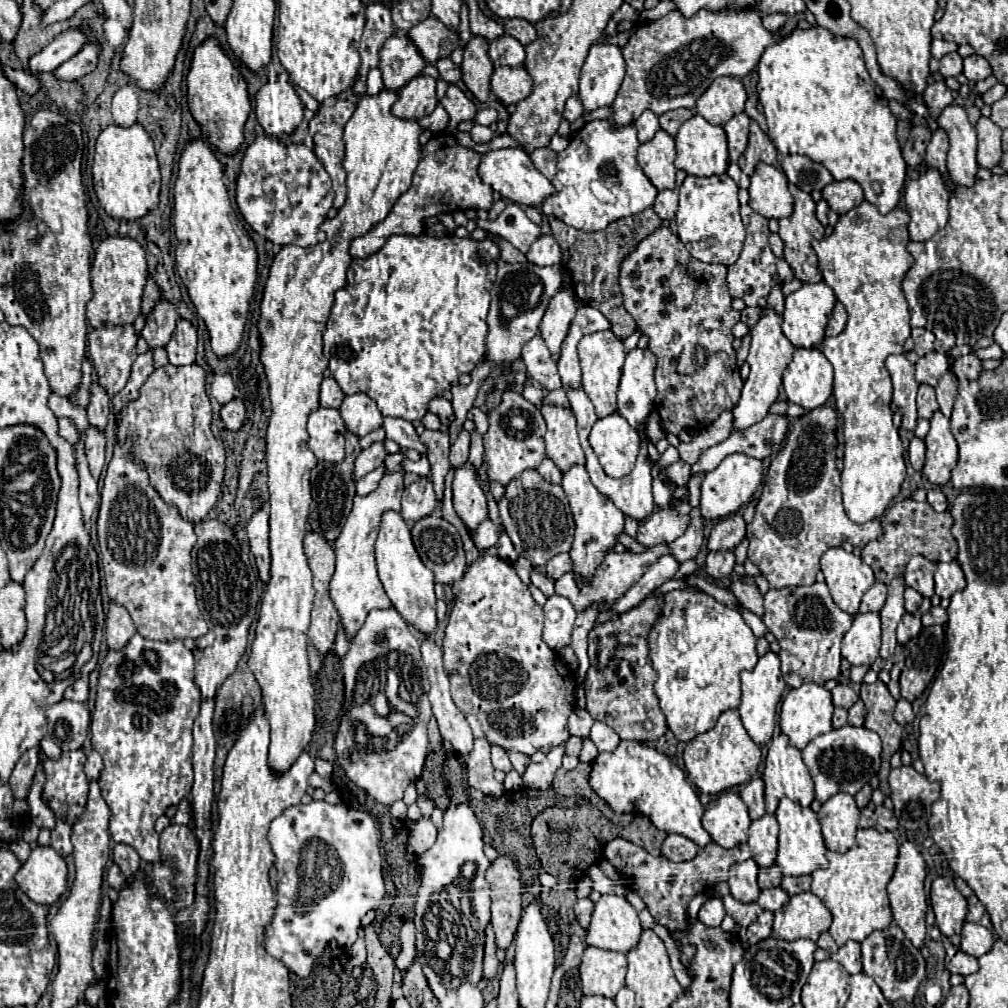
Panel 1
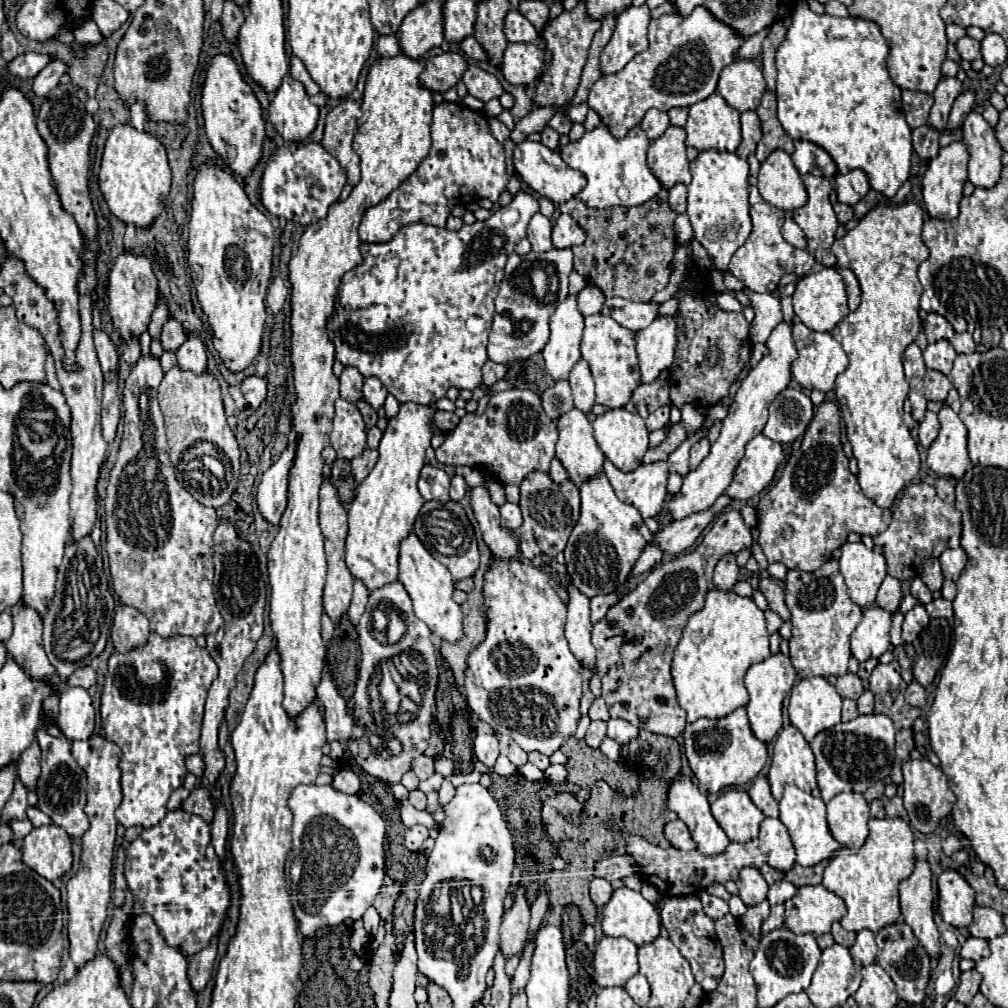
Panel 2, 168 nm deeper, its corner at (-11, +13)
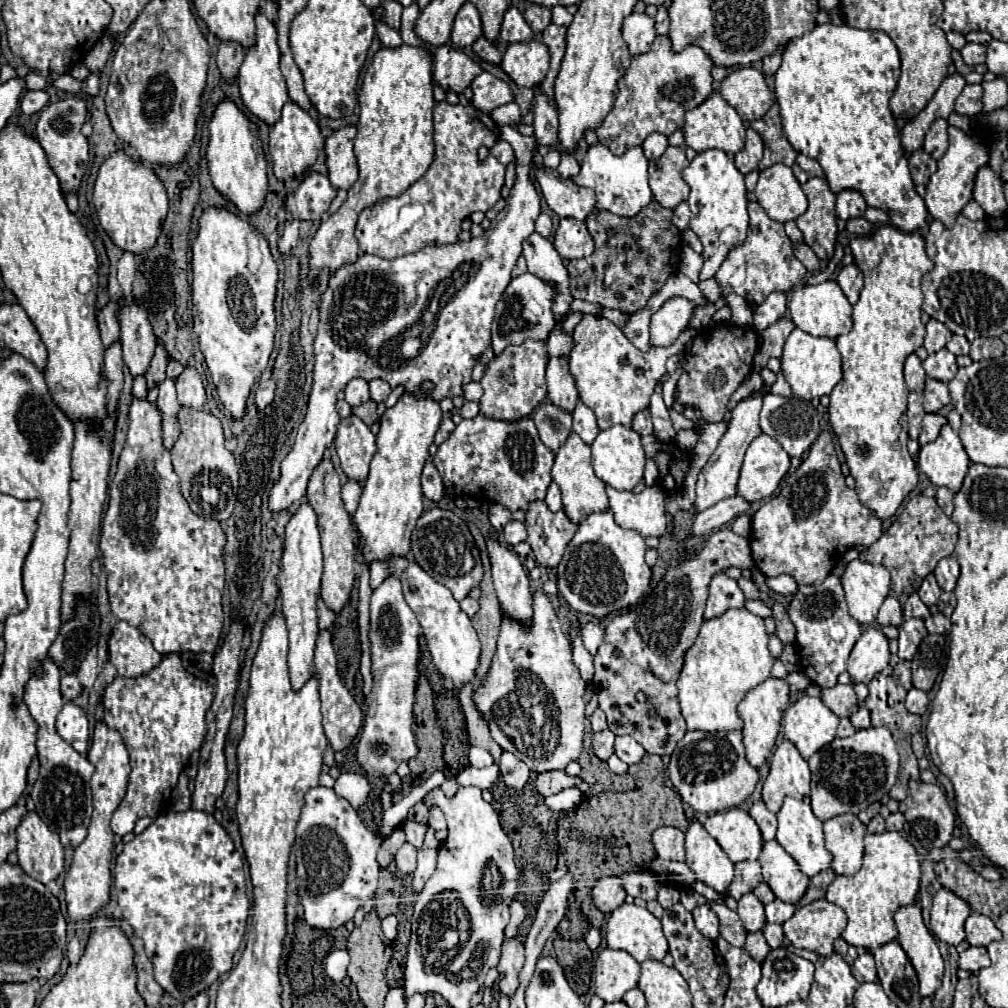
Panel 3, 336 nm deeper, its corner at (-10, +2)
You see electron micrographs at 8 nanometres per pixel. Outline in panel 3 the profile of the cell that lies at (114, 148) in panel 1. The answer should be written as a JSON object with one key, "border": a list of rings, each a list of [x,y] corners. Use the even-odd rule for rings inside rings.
{"border":[[[124,151],[112,153],[98,171],[92,201],[102,229],[116,247],[140,255],[156,245],[156,239],[162,233],[162,221],[168,211],[168,195],[162,181],[148,165],[132,159]]]}

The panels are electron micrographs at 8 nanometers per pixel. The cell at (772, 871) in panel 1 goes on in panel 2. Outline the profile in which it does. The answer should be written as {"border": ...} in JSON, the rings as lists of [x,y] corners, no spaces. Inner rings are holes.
{"border":[[[763,864],[759,870],[761,870],[763,878],[767,880],[767,884],[779,882],[779,880],[783,880],[783,876],[785,876],[785,872],[781,872],[781,870],[777,870],[777,868],[771,868],[769,864]]]}

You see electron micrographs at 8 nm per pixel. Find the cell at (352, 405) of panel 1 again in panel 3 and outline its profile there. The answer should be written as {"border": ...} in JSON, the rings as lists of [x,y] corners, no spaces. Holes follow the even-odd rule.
{"border":[[[372,379],[370,381],[370,395],[372,395],[372,399],[376,403],[386,401],[386,397],[390,395],[390,391],[392,391],[392,387],[388,385],[388,381],[384,381],[384,379]]]}

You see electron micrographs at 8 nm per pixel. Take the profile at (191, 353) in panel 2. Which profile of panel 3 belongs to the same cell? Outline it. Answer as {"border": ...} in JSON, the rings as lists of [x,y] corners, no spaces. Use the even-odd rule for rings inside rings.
{"border":[[[186,367],[182,371],[182,375],[176,379],[176,389],[178,389],[178,403],[182,407],[204,409],[206,393],[204,393],[204,385],[200,381],[200,375],[194,367]]]}

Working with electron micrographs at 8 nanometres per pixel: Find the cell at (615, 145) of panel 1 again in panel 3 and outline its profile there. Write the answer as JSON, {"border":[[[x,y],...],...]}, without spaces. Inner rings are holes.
{"border":[[[600,143],[592,145],[584,157],[582,169],[574,183],[596,191],[598,209],[606,209],[622,217],[634,217],[642,207],[646,207],[652,201],[652,191],[648,187],[648,159],[644,157],[642,147],[632,147],[618,157]]]}

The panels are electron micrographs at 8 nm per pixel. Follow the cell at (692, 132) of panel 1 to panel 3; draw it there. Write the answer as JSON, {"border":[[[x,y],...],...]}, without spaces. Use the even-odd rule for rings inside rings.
{"border":[[[714,89],[712,95],[704,103],[700,103],[694,109],[688,109],[684,113],[684,119],[686,119],[686,127],[684,127],[686,145],[698,153],[706,151],[706,149],[722,149],[728,155],[734,155],[744,147],[744,139],[746,139],[744,123],[742,123],[740,115],[736,113],[736,109],[720,95],[718,89]]]}

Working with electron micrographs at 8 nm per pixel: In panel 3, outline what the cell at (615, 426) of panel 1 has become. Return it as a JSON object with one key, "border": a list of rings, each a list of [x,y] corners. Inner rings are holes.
{"border":[[[614,425],[606,431],[600,431],[592,443],[592,465],[594,465],[596,477],[602,483],[606,483],[618,491],[632,491],[642,481],[644,465],[646,465],[640,435],[622,425]]]}

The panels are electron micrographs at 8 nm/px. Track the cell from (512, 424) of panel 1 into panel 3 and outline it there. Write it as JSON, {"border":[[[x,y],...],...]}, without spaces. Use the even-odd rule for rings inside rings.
{"border":[[[484,415],[462,419],[432,459],[442,475],[446,493],[466,495],[480,503],[486,503],[488,499],[490,503],[500,503],[510,511],[526,511],[532,501],[546,497],[546,489],[552,483],[550,471],[554,455],[540,441],[530,417],[514,423],[492,421]]]}

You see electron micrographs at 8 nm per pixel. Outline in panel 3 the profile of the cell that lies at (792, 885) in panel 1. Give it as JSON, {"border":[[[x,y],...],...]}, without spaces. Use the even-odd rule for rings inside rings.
{"border":[[[826,869],[826,871],[814,875],[812,881],[810,881],[810,887],[808,887],[806,895],[800,899],[798,907],[804,907],[804,905],[808,905],[808,903],[812,903],[812,901],[818,901],[818,899],[824,899],[824,897],[826,897],[826,889],[828,889],[828,885],[834,881],[834,877],[836,877],[836,875],[834,875],[832,869]]]}

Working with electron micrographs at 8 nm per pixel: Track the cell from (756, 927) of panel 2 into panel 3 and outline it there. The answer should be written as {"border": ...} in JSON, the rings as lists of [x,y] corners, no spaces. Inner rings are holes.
{"border":[[[760,931],[760,933],[750,933],[750,935],[746,937],[746,945],[744,945],[744,949],[746,949],[746,951],[750,953],[750,957],[756,959],[758,963],[762,963],[762,961],[766,959],[768,951],[770,951],[768,943],[764,941],[762,931]]]}

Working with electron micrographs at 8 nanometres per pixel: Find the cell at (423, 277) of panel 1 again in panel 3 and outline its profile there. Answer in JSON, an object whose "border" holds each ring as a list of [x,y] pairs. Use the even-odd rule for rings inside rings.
{"border":[[[504,125],[502,133],[500,139],[508,141],[516,153],[516,181],[506,199],[506,207],[496,215],[492,227],[482,237],[458,241],[452,245],[424,247],[398,259],[382,259],[362,253],[354,263],[346,263],[332,273],[328,287],[320,299],[320,325],[314,343],[314,385],[308,401],[308,413],[298,429],[292,451],[282,461],[280,481],[270,491],[272,511],[288,509],[296,499],[306,495],[306,483],[314,467],[322,461],[324,449],[336,437],[340,423],[340,417],[336,413],[336,397],[350,379],[362,377],[370,381],[374,377],[380,377],[386,379],[392,387],[404,385],[404,389],[412,393],[420,393],[418,385],[430,379],[434,383],[434,389],[430,391],[432,399],[440,401],[444,397],[452,399],[456,395],[462,395],[462,385],[470,381],[476,357],[480,357],[490,343],[490,325],[494,319],[496,303],[508,287],[510,271],[514,269],[516,259],[522,253],[522,243],[534,233],[534,221],[540,215],[540,195],[532,181],[532,157],[538,149],[538,141],[534,135],[522,135],[510,125]]]}

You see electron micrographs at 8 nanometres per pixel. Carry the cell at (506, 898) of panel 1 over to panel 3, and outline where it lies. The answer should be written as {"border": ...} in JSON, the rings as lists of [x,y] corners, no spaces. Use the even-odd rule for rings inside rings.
{"border":[[[506,939],[502,943],[502,957],[498,963],[498,971],[500,971],[500,981],[498,981],[498,989],[502,995],[512,997],[520,985],[518,973],[524,965],[524,945],[518,939]]]}

